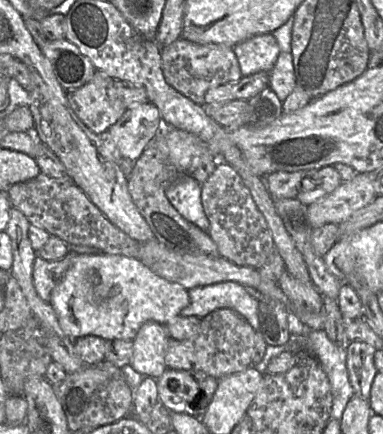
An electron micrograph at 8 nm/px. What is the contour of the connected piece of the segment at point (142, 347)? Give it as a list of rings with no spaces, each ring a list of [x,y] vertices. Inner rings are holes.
[[[144,323],[133,339],[132,368],[146,377],[160,377],[167,369],[165,355],[170,340],[166,325]]]

